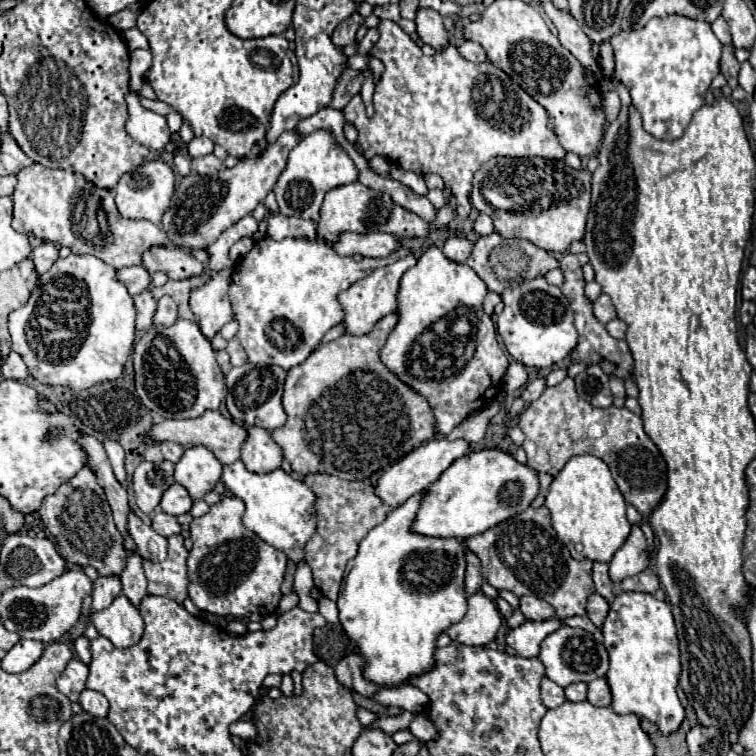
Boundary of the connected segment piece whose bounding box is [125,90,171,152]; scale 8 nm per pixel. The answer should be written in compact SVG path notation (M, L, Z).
M129 92L127 94L127 106L129 106L129 118L127 118L127 132L129 136L147 146L149 150L165 150L169 144L169 128L167 128L167 118L159 116L147 108L141 106L139 94Z

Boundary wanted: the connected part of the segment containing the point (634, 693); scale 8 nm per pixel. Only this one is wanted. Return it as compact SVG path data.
M623 592L613 600L601 632L611 658L605 676L613 696L611 710L617 714L637 714L639 718L647 718L657 724L663 736L675 732L685 718L685 710L677 698L681 662L671 606L651 594Z

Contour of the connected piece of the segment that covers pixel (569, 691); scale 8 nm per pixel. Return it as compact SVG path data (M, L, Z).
M577 682L565 688L565 698L569 702L581 702L587 698L587 684L585 682Z

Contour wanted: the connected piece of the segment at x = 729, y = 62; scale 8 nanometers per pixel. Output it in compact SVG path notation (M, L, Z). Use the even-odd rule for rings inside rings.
M725 46L723 48L723 56L721 56L721 72L727 78L727 84L731 88L737 88L737 74L739 74L739 62L733 56L733 46Z

